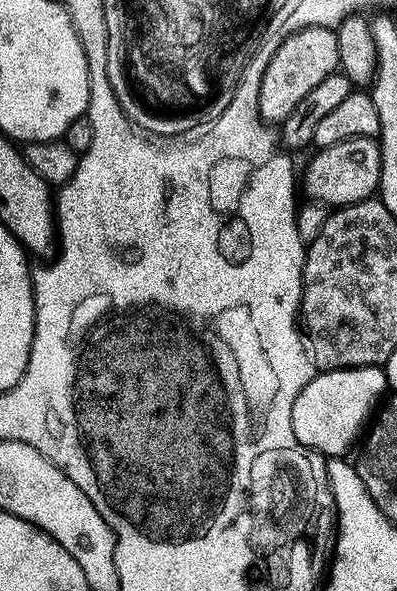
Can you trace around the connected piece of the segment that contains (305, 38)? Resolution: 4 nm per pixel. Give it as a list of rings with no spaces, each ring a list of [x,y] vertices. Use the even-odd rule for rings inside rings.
[[[313,26],[297,29],[279,43],[279,49],[272,54],[264,70],[263,81],[260,82],[258,113],[262,115],[263,121],[274,126],[281,125],[302,98],[307,97],[329,75],[337,73],[339,68],[335,29]]]

